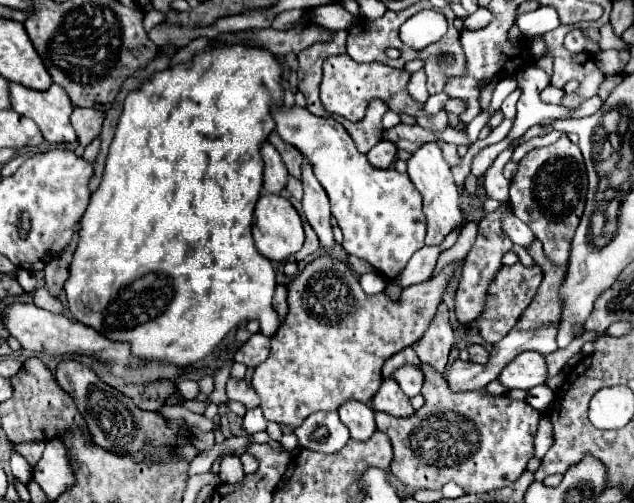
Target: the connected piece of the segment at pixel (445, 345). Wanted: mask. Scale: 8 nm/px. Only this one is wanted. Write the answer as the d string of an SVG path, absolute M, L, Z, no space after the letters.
M443 302L435 318L431 320L427 332L423 334L423 338L413 344L413 350L423 364L431 364L439 372L443 372L447 366L447 356L451 346L453 346L453 328L449 322L447 304Z

